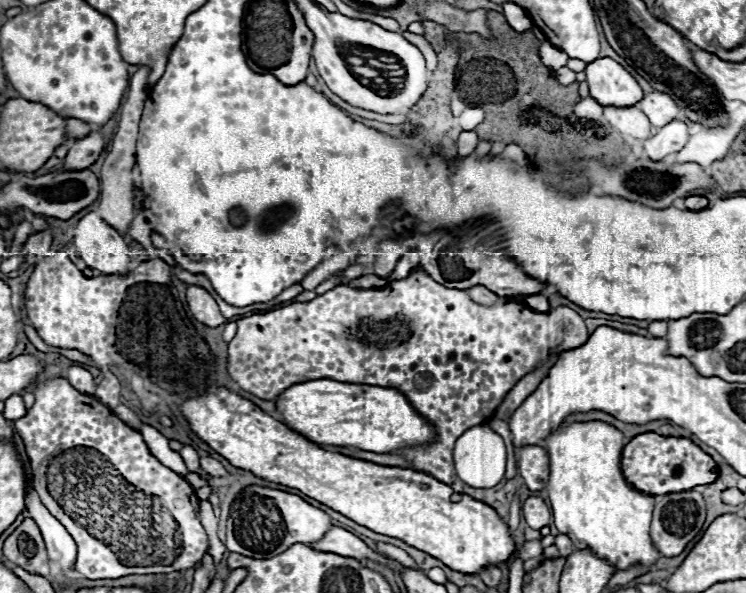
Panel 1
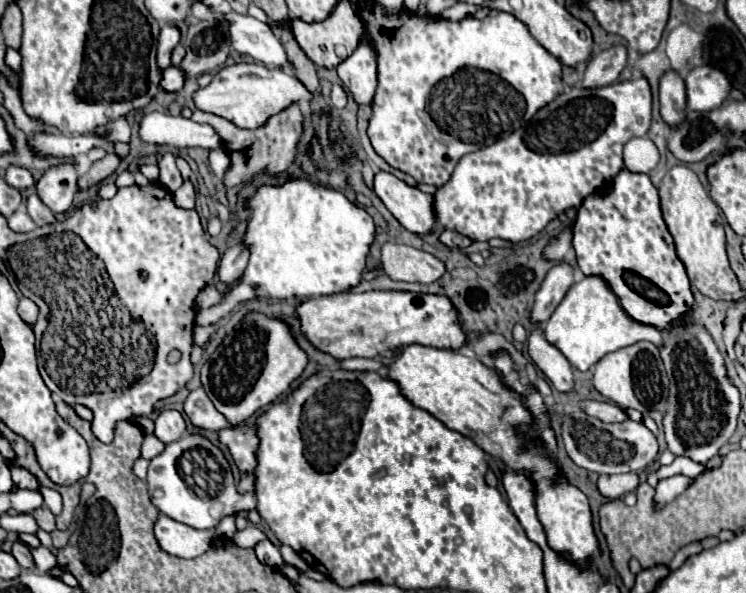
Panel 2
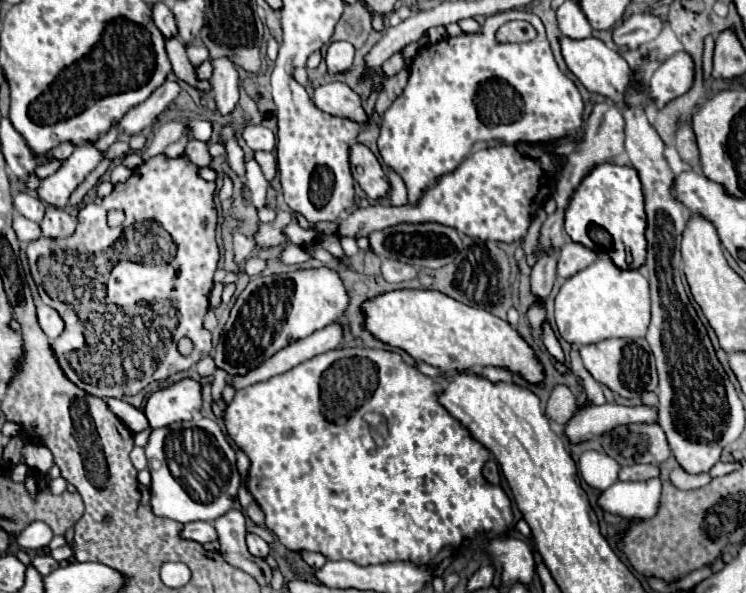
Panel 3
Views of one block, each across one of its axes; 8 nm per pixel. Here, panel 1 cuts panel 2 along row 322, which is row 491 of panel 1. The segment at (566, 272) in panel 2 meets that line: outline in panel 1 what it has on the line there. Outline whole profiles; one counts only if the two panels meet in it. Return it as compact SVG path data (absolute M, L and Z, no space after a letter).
M528 444L516 450L518 454L518 472L524 478L526 486L532 492L542 492L548 478L548 456L546 450L538 444Z

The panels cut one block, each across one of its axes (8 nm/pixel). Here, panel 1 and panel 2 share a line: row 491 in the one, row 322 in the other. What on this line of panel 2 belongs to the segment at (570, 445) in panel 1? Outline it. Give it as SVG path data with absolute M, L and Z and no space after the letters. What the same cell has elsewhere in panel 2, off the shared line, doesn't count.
M586 276L582 282L570 286L564 300L544 324L544 334L546 340L556 346L574 368L582 372L590 370L590 366L594 366L606 354L616 352L624 346L632 346L640 340L648 340L658 348L664 346L660 332L656 328L648 328L646 324L632 320L620 308L612 290L598 276Z

